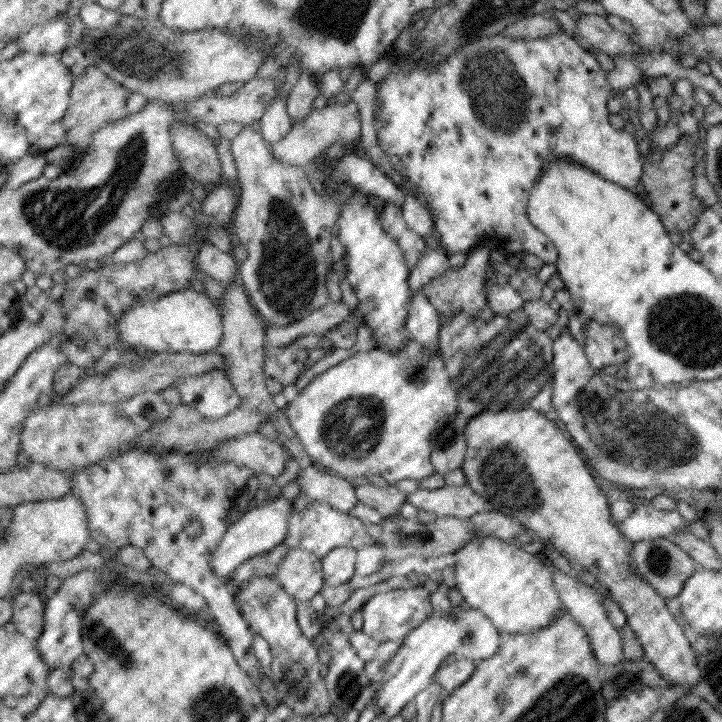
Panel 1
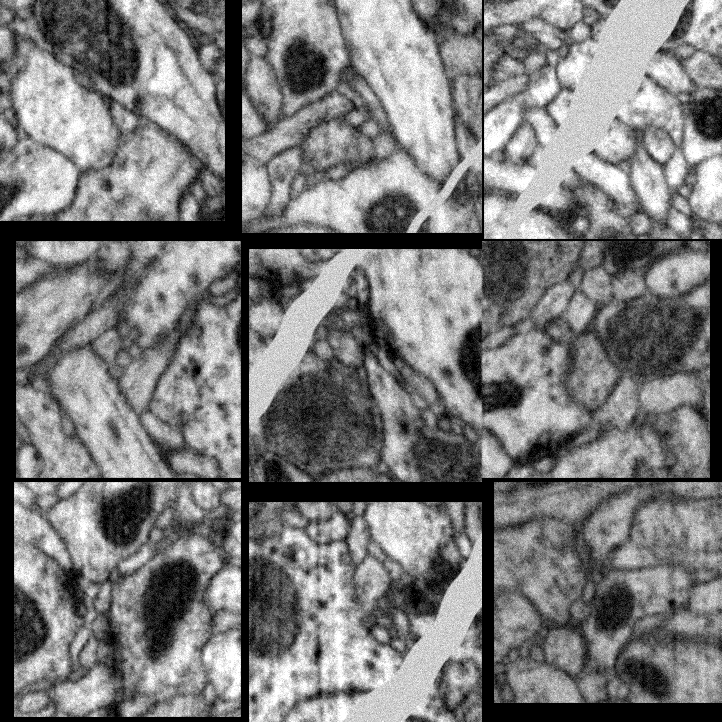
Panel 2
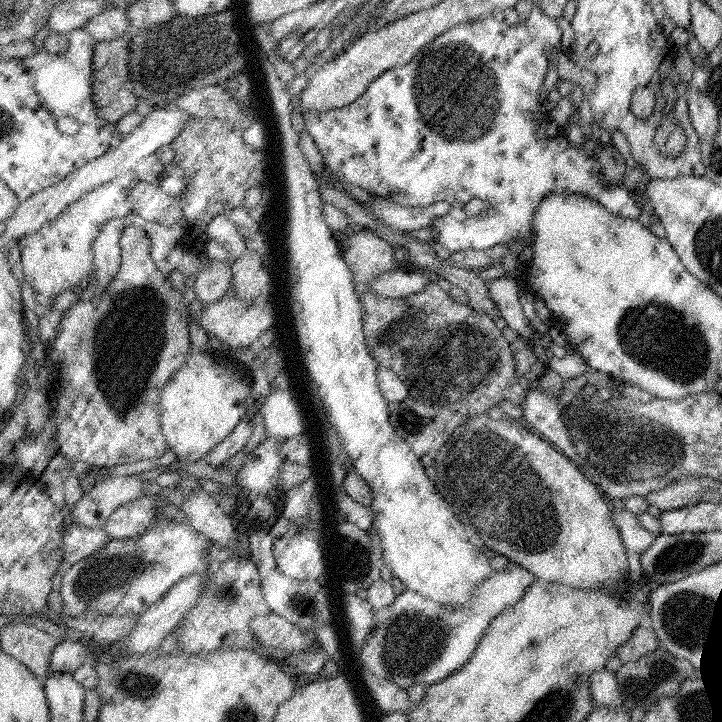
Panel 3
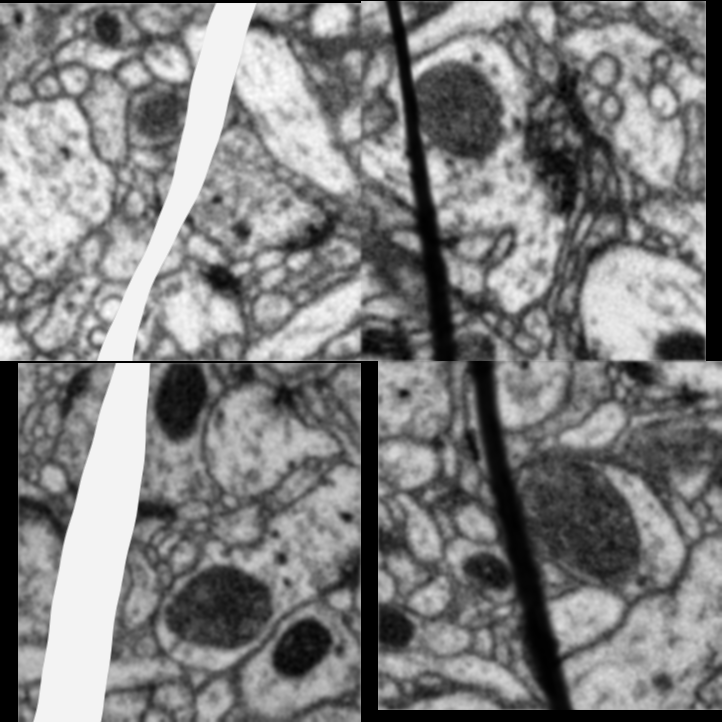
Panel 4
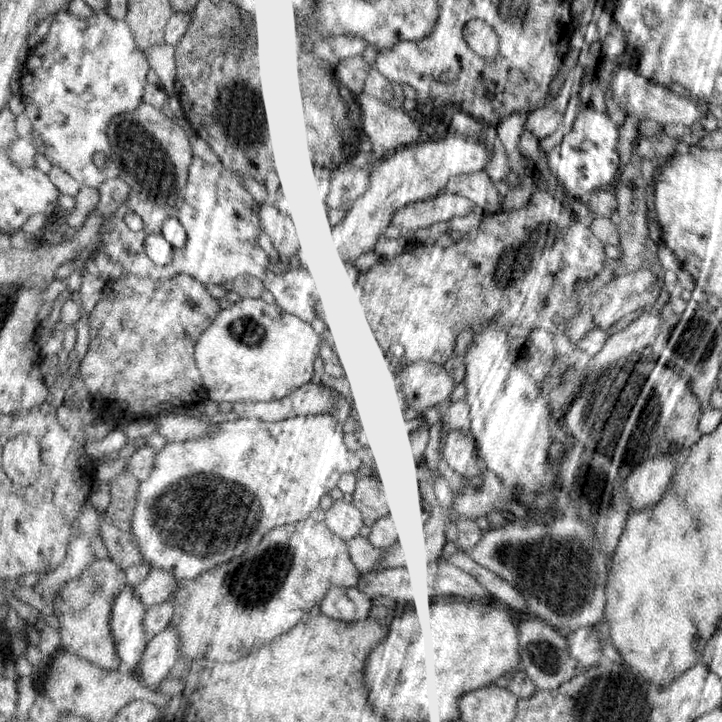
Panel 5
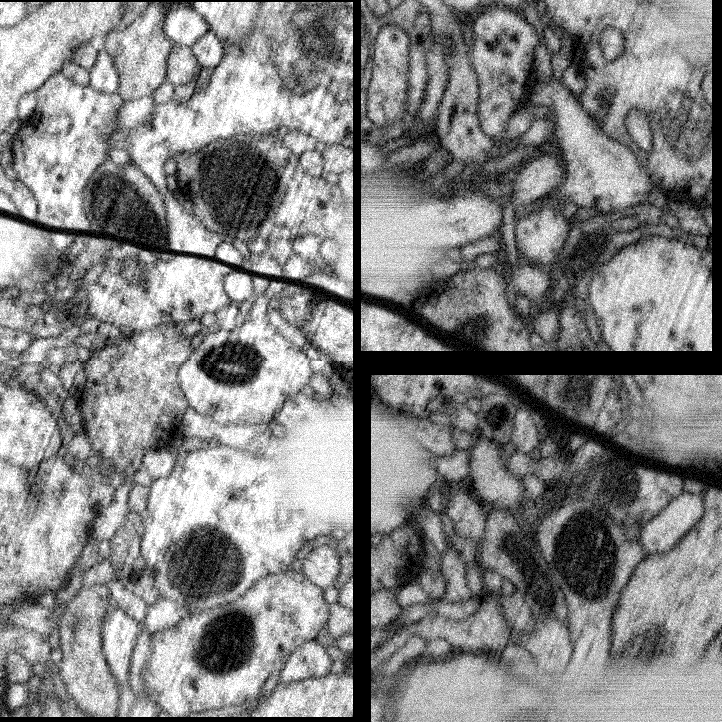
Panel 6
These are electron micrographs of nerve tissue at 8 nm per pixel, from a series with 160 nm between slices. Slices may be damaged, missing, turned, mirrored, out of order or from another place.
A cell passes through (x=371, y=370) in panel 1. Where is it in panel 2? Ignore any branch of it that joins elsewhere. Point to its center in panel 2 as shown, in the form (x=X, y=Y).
(x=396, y=213)

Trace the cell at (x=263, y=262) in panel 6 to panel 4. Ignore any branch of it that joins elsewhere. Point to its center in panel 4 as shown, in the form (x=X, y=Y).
(x=273, y=310)

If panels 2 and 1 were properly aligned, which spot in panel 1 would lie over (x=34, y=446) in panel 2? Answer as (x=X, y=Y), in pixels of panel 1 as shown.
(x=246, y=171)

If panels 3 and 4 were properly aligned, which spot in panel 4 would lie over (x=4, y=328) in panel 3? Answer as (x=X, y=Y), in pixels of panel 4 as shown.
(x=22, y=383)

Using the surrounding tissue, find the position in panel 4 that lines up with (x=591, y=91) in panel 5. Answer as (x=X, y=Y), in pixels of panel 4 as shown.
(x=546, y=194)

